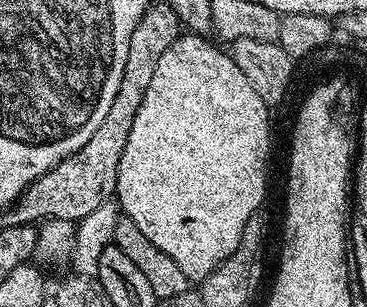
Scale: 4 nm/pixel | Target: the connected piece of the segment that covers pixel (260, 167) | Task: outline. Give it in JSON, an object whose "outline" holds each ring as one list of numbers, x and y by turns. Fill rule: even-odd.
{"outline":[[183,33,173,41,173,45,169,45,169,49,165,49,165,53,161,53,161,61,157,61,157,69,153,69,149,89,145,89,139,99,137,117,133,120,133,129,129,133,125,153,121,153,121,165,117,169,115,186,115,195,117,200,119,199,120,209,123,210,120,212,126,219,133,221,133,225,137,225,137,229,141,229,141,233,145,233,145,237,149,237,149,241,153,241,153,245,161,249,161,253,173,257,173,262,181,268,181,273,185,273,185,277,192,281,206,279,209,273,213,273,213,269,217,269,217,265,221,265,221,261,231,256,233,249,237,249,249,217,257,214,263,198,267,195,267,162,271,159,272,112,265,101,261,101,260,94,253,89,244,73,241,73,231,55,224,49,222,51,221,48,214,47,211,41,201,35]]}

